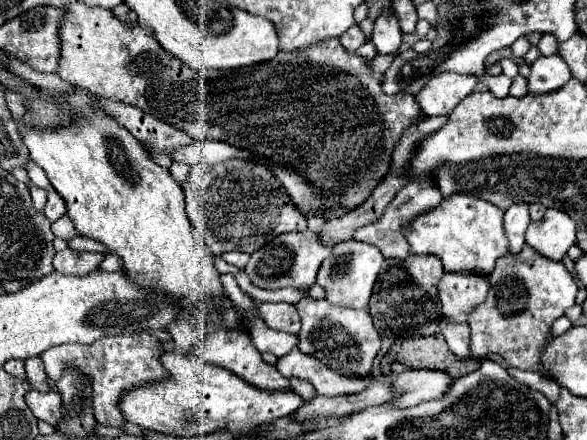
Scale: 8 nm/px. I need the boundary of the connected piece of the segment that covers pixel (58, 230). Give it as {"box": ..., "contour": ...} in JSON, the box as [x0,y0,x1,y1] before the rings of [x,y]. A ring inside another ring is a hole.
{"box":[50,216,78,240],"contour":[[[62,216],[60,220],[52,222],[50,228],[52,228],[52,234],[54,234],[56,238],[68,240],[68,238],[72,238],[72,236],[78,236],[78,234],[74,232],[74,224],[70,224],[70,218],[68,218],[68,216]]]}

